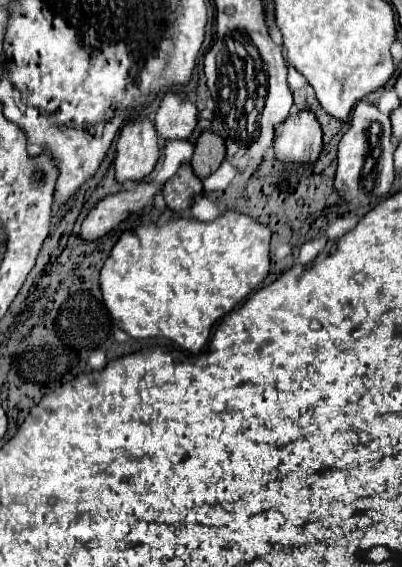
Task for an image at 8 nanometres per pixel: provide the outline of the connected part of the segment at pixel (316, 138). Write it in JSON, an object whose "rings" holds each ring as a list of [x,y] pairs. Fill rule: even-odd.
{"rings":[[[310,110],[300,112],[296,120],[286,118],[276,132],[274,154],[280,162],[310,166],[318,160],[322,150],[322,130]]]}

